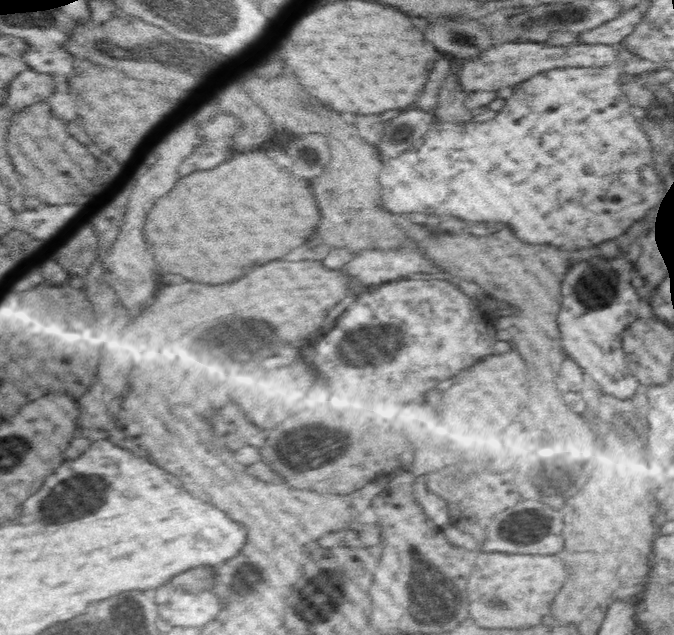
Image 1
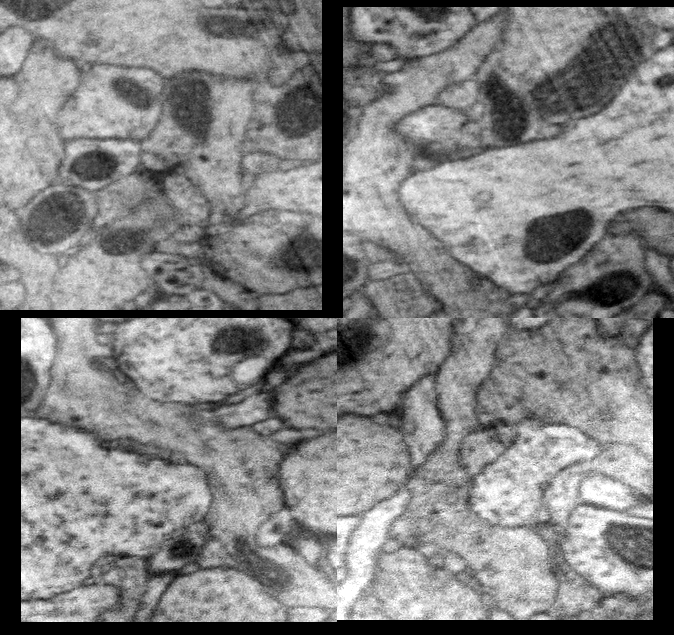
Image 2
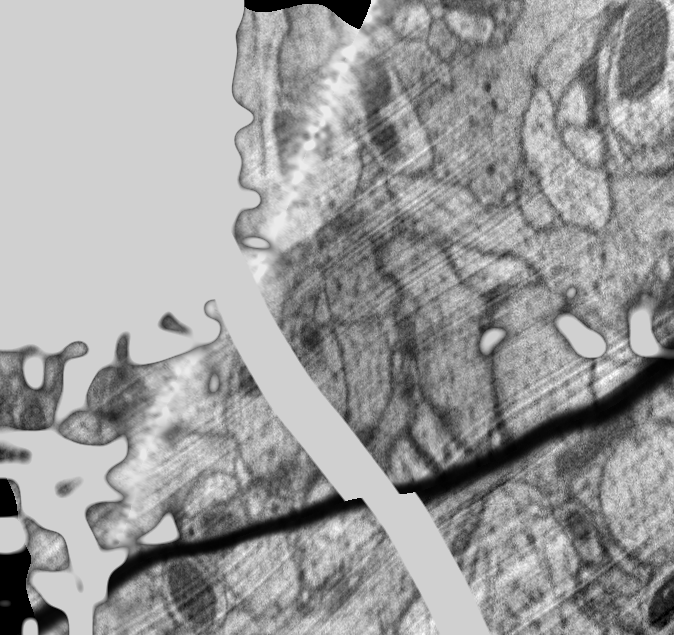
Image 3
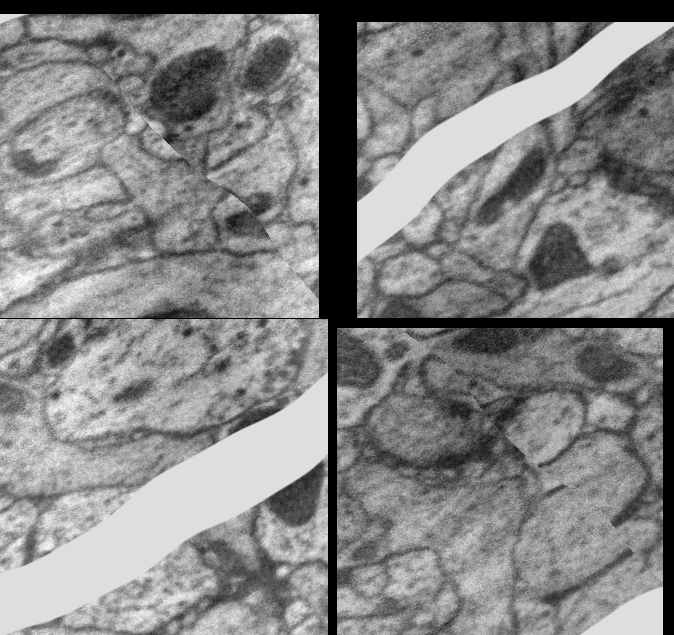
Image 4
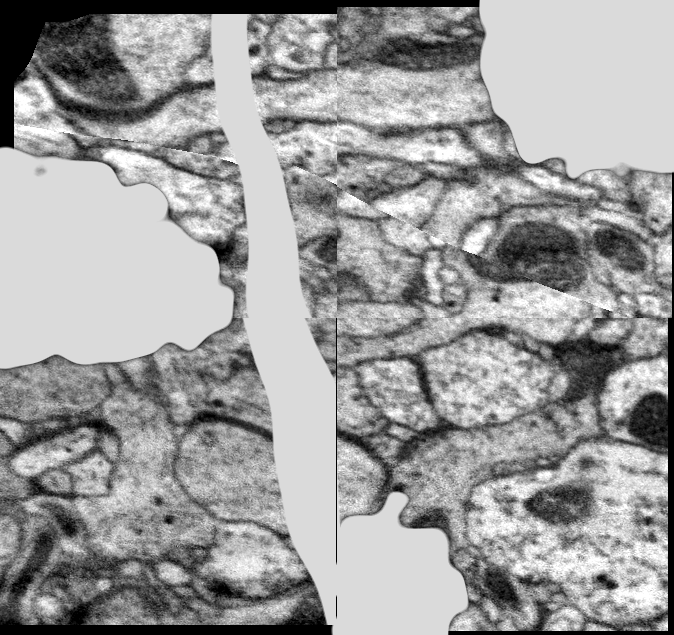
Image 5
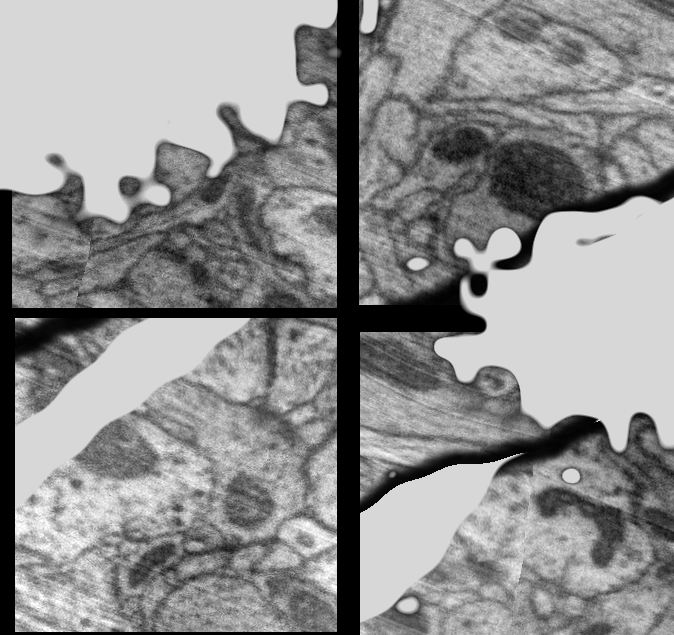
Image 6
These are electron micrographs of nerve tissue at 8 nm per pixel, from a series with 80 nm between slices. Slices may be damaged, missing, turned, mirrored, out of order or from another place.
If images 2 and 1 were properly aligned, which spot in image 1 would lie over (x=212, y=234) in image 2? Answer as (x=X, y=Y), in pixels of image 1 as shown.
(x=396, y=466)

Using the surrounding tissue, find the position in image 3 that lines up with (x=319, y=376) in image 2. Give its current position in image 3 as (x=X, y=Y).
(x=435, y=402)

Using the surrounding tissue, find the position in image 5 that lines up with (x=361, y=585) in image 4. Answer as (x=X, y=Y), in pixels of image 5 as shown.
(x=43, y=478)

